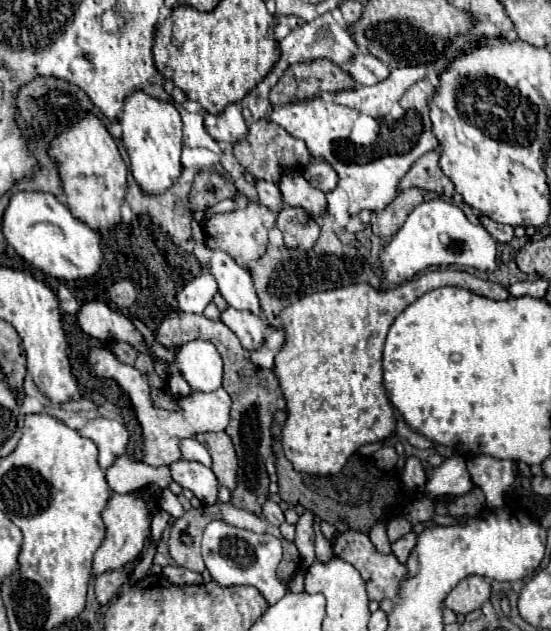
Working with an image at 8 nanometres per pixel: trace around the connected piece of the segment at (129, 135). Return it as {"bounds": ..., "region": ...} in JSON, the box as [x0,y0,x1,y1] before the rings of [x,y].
{"bounds":[120,90,182,194],"region":[[[134,90],[126,96],[120,114],[122,142],[130,158],[130,170],[134,180],[146,194],[160,194],[168,190],[182,172],[180,150],[182,150],[182,120],[172,102],[158,100],[142,90]]]}

